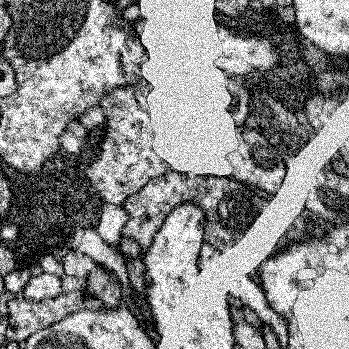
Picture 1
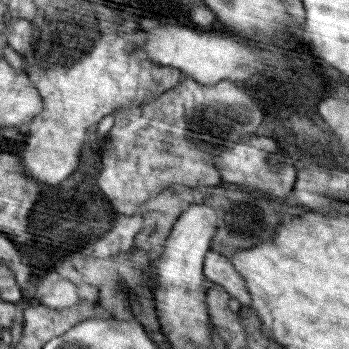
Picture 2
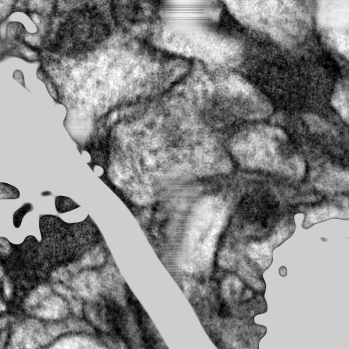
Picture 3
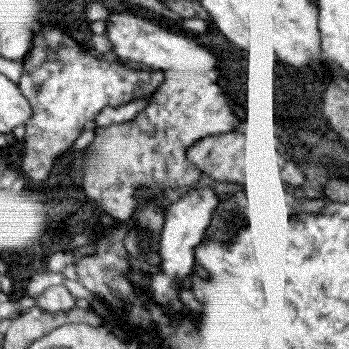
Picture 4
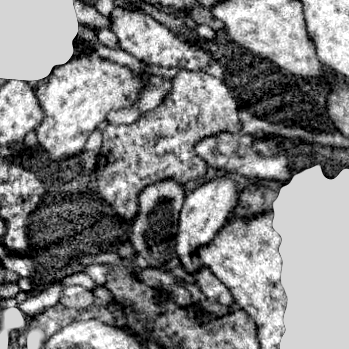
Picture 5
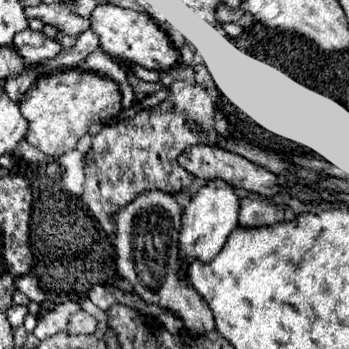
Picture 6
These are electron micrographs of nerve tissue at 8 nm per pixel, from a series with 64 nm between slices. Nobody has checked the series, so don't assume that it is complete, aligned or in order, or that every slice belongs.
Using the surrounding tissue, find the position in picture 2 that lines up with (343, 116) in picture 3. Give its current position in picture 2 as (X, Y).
(332, 124)

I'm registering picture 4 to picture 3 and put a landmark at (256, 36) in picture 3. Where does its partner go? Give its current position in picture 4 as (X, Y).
(238, 44)

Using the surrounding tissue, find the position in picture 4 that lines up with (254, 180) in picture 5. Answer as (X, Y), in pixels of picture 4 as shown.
(240, 183)

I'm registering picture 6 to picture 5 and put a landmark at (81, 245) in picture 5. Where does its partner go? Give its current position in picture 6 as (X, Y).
(76, 261)

